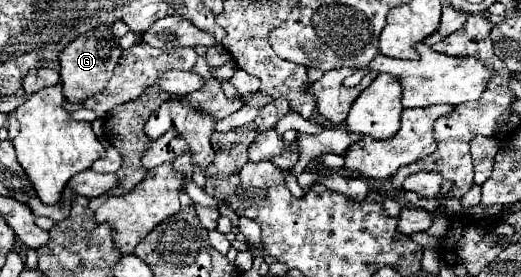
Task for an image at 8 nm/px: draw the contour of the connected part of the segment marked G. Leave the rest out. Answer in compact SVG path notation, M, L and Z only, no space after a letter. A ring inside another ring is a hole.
M97 27L93 31L87 31L87 35L81 35L75 41L71 41L61 53L61 71L59 71L65 99L69 103L85 103L85 99L103 91L109 83L109 77L113 75L113 69L121 53L123 49L119 47L117 37L113 37L111 27Z

